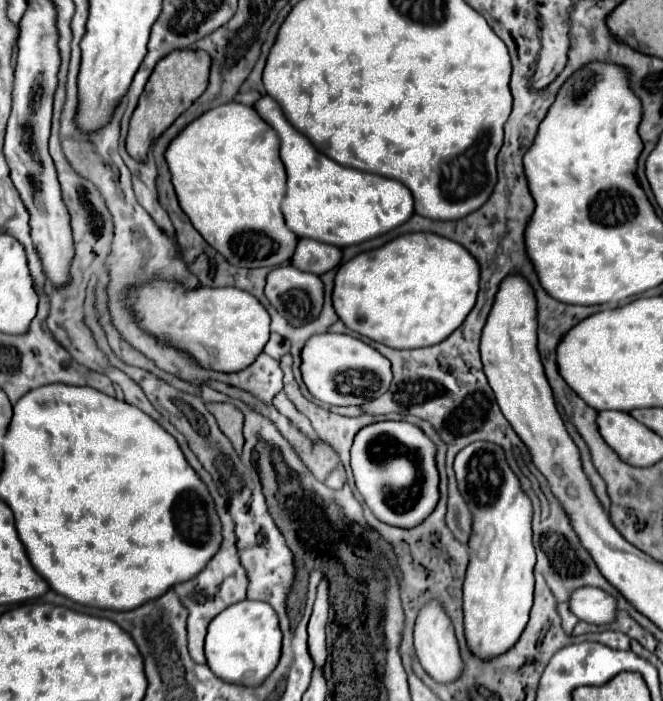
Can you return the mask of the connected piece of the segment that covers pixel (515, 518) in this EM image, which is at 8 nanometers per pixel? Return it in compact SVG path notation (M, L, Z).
M472 442L464 450L458 452L454 460L454 472L458 478L458 490L464 496L470 512L472 512L472 534L468 540L470 564L464 580L464 628L470 650L476 656L490 658L506 652L506 648L514 646L518 634L528 622L528 612L532 608L534 594L534 564L536 550L532 542L532 500L522 490L518 476L510 470L504 448L494 442Z

